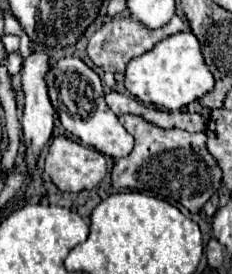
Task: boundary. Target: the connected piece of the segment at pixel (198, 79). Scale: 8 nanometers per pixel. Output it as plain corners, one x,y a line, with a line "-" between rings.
180,31
156,43
150,51
134,57
126,67
126,89
144,103
154,103
164,109
182,109
200,99
214,87
214,77
208,71
200,53
200,43
192,31

